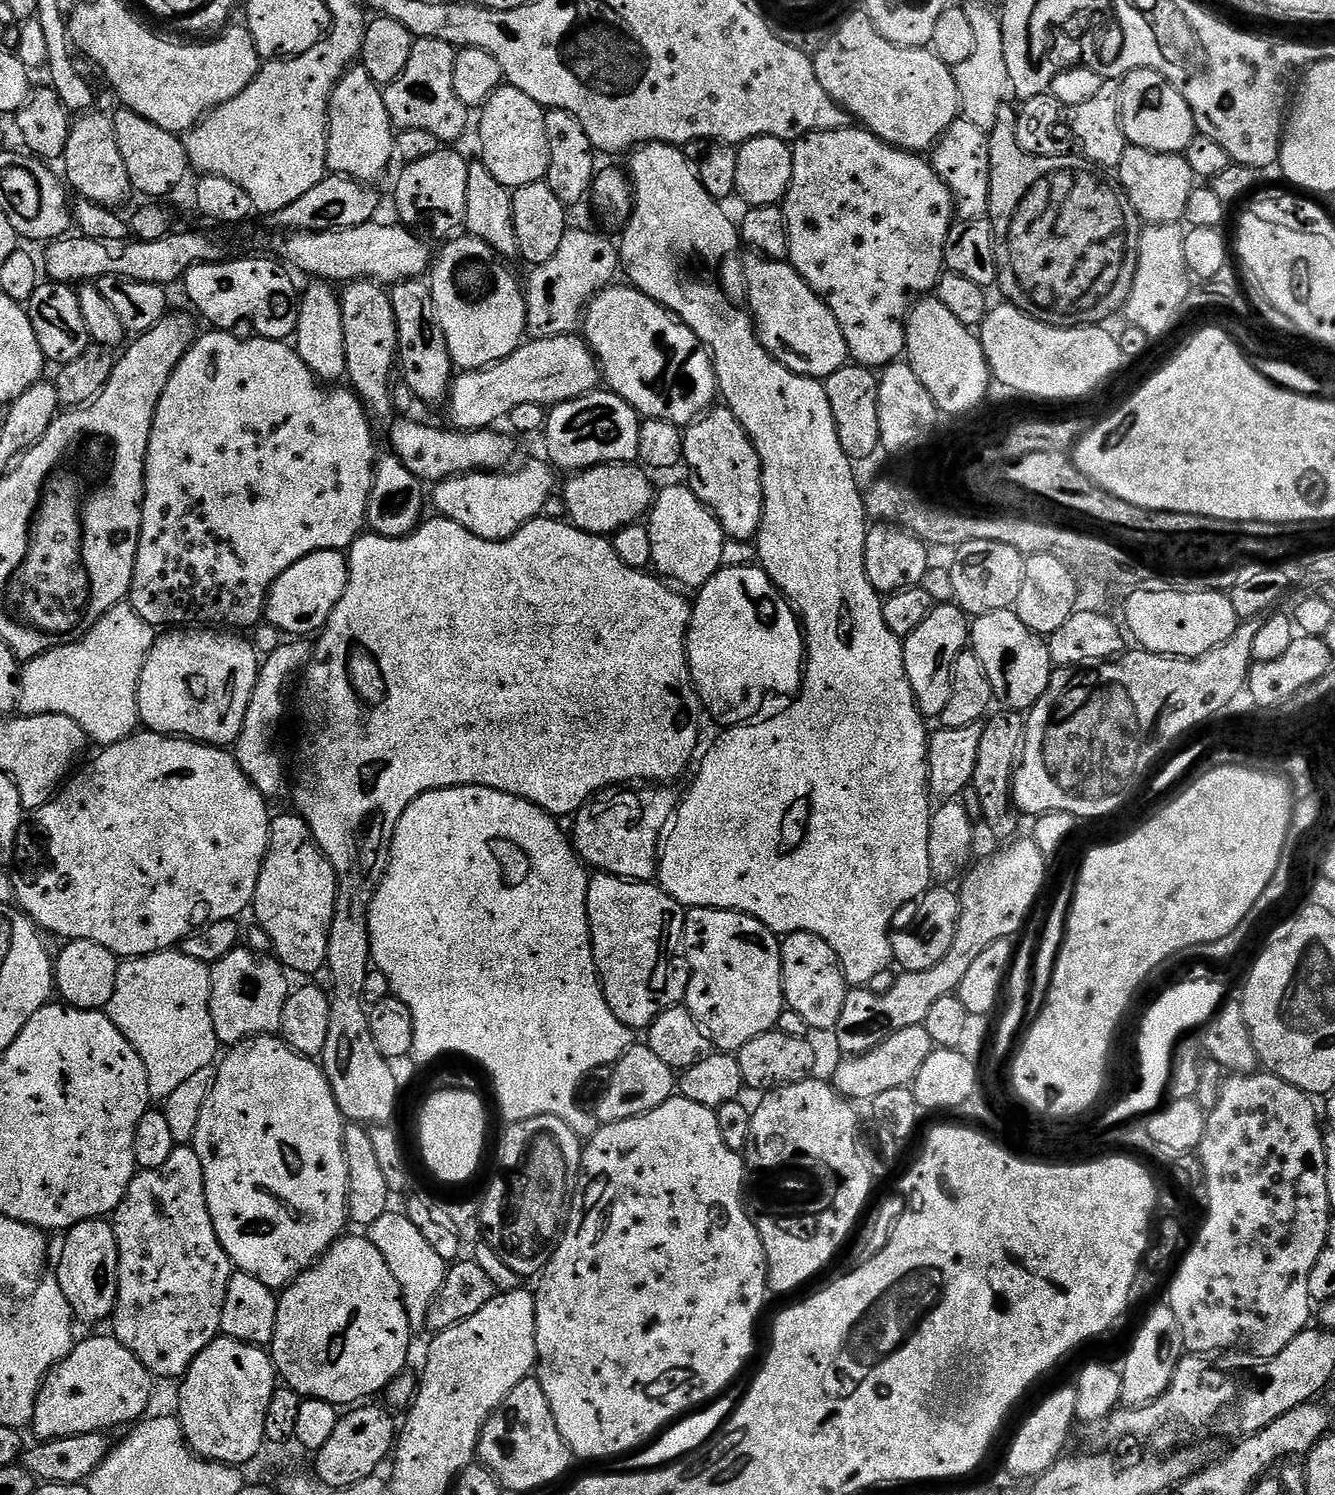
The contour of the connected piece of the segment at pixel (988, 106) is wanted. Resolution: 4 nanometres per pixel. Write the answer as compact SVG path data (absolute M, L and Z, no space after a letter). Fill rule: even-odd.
M965 3L963 10L967 20L974 26L974 54L970 54L970 58L966 58L966 62L962 62L954 69L960 95L960 110L963 119L969 120L988 134L991 133L994 122L998 122L998 110L1006 107L1009 103L1008 96L1010 98L1013 95L1010 71L1006 68L1005 55L1003 54L1002 26L999 15L995 11L991 12L984 4Z

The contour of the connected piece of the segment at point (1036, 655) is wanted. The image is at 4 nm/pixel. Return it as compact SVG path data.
M1012 608L975 617L970 624L970 648L986 666L992 695L1005 709L1027 713L1046 694L1054 671L1048 641L1030 630Z

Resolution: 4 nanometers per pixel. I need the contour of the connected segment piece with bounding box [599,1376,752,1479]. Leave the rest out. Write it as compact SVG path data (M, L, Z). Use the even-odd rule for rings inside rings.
M729 1376L720 1388L716 1389L716 1408L708 1408L708 1412L700 1412L700 1416L692 1416L688 1411L678 1414L653 1436L604 1457L599 1475L607 1479L609 1476L635 1478L671 1474L674 1470L681 1469L686 1461L692 1460L692 1456L700 1456L700 1452L704 1452L708 1444L716 1444L716 1440L720 1440L724 1432L728 1432L728 1424L736 1420L736 1416L732 1416L732 1404L736 1404L736 1400L744 1396L744 1392L752 1396L752 1388L748 1388L748 1376ZM720 1388L724 1388L724 1392L720 1392Z

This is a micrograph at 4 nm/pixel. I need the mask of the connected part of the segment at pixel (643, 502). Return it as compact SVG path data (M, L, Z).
M635 463L599 464L593 468L585 468L569 475L568 485L564 488L564 508L568 511L567 519L580 528L595 536L611 537L620 528L643 521L647 517L654 499L654 487L648 481L649 473Z

